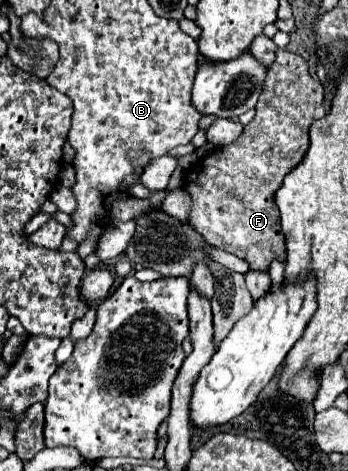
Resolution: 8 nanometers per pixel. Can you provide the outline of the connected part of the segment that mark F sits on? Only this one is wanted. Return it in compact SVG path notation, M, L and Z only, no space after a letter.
M277 49L275 55L277 55L277 57L275 57L273 65L269 67L269 73L267 73L265 83L263 83L261 99L257 101L257 107L255 107L255 111L257 111L255 117L243 127L243 133L239 135L237 141L233 141L233 143L229 143L229 145L225 145L225 147L215 147L215 149L211 149L211 151L207 153L205 161L197 161L197 165L191 167L189 173L187 173L187 179L189 179L189 181L185 181L185 183L181 185L181 189L191 197L189 225L191 225L209 245L219 247L219 249L225 249L225 251L229 251L229 253L233 253L233 255L245 259L245 261L249 263L249 271L269 271L269 267L271 267L271 263L273 263L275 259L285 261L285 243L287 243L287 239L285 239L285 233L283 233L283 229L281 229L281 219L279 219L279 209L277 209L277 203L275 203L275 193L277 193L277 189L283 185L285 175L287 175L291 169L295 169L295 167L301 163L301 159L305 157L305 153L307 153L307 149L309 149L309 127L311 127L311 123L317 121L317 119L321 119L321 117L325 117L325 113L327 113L327 111L325 111L325 105L323 105L323 85L321 85L317 79L311 77L305 59L303 59L301 55L295 55L295 53L287 51L287 49Z

